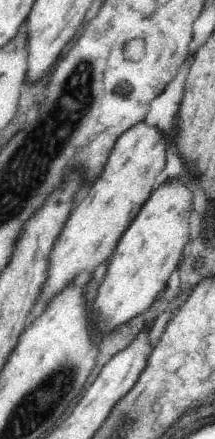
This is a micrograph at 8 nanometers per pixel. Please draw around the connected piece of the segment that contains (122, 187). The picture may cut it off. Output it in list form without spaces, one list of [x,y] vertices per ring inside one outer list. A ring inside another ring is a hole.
[[[136,124],[136,128],[132,128],[132,132],[128,132],[120,144],[116,144],[112,150],[112,160],[108,160],[108,168],[104,168],[104,176],[100,176],[92,188],[80,192],[76,198],[78,204],[72,208],[68,224],[64,224],[64,232],[60,232],[56,244],[52,246],[48,258],[48,278],[44,280],[44,288],[36,298],[38,312],[66,286],[80,278],[94,276],[96,268],[100,268],[100,264],[114,254],[124,232],[131,227],[134,216],[148,200],[152,182],[164,168],[164,162],[164,144],[152,126]]]

